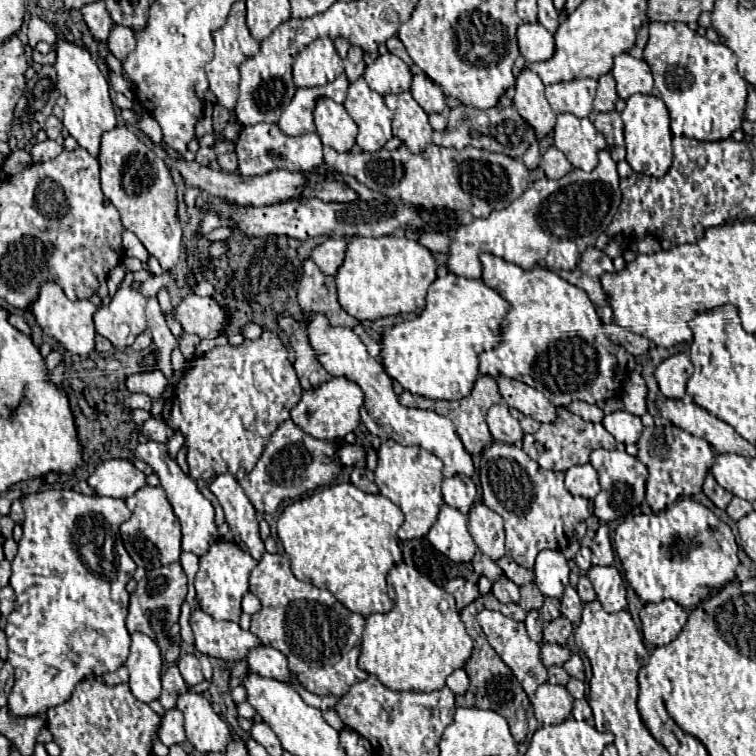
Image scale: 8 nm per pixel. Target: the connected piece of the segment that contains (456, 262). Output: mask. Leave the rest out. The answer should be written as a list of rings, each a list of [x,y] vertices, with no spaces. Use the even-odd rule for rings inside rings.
[[[601,151],[599,163],[591,173],[573,169],[563,179],[539,179],[509,207],[493,211],[487,219],[473,219],[469,225],[457,225],[451,235],[447,269],[465,279],[479,279],[479,253],[485,251],[523,269],[531,269],[539,263],[551,271],[571,271],[585,247],[595,245],[595,239],[607,229],[609,217],[613,219],[619,203],[617,163],[611,159],[609,151]]]

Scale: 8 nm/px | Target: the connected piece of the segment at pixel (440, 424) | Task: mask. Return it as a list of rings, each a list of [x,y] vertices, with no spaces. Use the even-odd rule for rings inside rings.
[[[303,313],[303,319],[307,323],[309,343],[315,349],[317,359],[323,365],[323,369],[331,377],[345,377],[363,389],[365,405],[361,409],[361,421],[365,423],[369,433],[373,433],[381,439],[393,439],[401,445],[419,445],[427,451],[435,453],[445,465],[445,469],[443,469],[445,477],[459,475],[459,473],[469,475],[469,477],[473,475],[473,471],[475,471],[473,459],[465,451],[465,447],[453,427],[453,421],[449,421],[443,415],[437,415],[435,411],[403,407],[391,387],[391,379],[385,375],[381,363],[367,353],[363,341],[353,333],[353,329],[329,325],[329,319],[323,313]]]

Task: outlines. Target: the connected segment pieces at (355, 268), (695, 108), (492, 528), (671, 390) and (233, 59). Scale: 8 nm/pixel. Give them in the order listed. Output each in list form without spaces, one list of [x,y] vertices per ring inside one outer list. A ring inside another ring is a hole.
[[[405,235],[353,237],[347,243],[347,251],[345,251],[345,259],[343,259],[341,267],[335,273],[335,285],[337,285],[337,295],[341,301],[341,307],[351,317],[365,321],[365,319],[379,319],[379,317],[387,317],[387,315],[411,313],[415,309],[425,307],[425,293],[427,293],[427,287],[431,285],[431,281],[437,277],[435,271],[437,271],[437,265],[435,265],[435,259],[431,263],[431,251]]]
[[[651,23],[643,59],[647,59],[647,65],[655,79],[653,95],[663,99],[669,109],[673,135],[683,135],[699,141],[719,141],[731,137],[731,133],[741,127],[747,83],[737,71],[737,55],[727,45],[707,41],[705,37],[691,31],[685,23]]]
[[[477,499],[477,505],[469,509],[467,519],[469,519],[469,533],[479,551],[491,557],[493,561],[501,559],[505,555],[505,535],[501,515]]]
[[[677,353],[677,355],[671,355],[669,359],[665,359],[657,367],[655,379],[665,397],[681,399],[685,395],[685,385],[687,385],[687,379],[691,377],[691,373],[693,373],[693,363],[689,361],[689,355]]]
[[[233,3],[229,17],[225,21],[225,25],[217,31],[213,31],[213,41],[215,41],[215,57],[207,63],[205,73],[209,79],[209,89],[217,95],[217,103],[233,109],[239,97],[239,65],[249,59],[255,57],[259,53],[259,43],[251,37],[247,25],[245,25],[245,3]]]

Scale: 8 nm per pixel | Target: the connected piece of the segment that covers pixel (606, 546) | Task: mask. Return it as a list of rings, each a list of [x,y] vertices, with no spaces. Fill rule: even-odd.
[[[601,525],[601,527],[597,529],[595,545],[591,547],[591,551],[593,551],[591,565],[601,565],[601,567],[613,565],[615,553],[613,553],[613,547],[611,547],[611,539],[609,539],[609,529],[607,529],[607,525]]]

